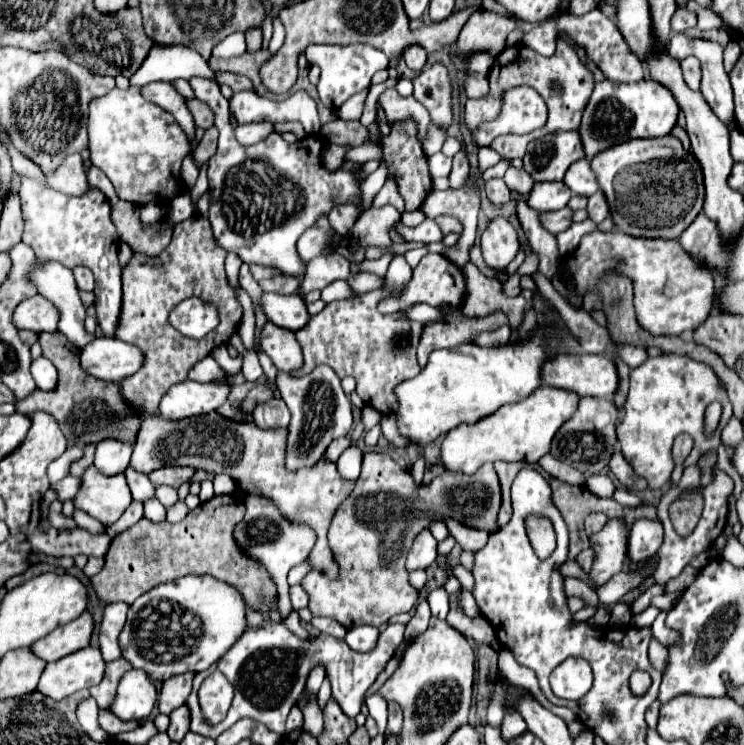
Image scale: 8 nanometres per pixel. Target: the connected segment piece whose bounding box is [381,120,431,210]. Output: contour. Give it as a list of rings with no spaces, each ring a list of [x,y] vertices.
[[[405,120],[393,126],[389,136],[381,136],[381,146],[385,154],[393,154],[399,194],[407,202],[407,210],[417,210],[431,190],[431,178],[427,156],[415,138],[415,124]]]

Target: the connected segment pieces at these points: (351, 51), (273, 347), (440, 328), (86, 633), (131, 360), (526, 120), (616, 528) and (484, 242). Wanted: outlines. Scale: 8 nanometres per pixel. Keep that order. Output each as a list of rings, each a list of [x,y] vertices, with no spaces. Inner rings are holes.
[[[311,44],[305,50],[307,62],[321,68],[321,80],[317,84],[319,98],[329,110],[337,110],[345,100],[349,100],[353,94],[361,92],[371,84],[371,78],[377,70],[387,68],[389,58],[383,56],[383,52],[371,48],[369,44],[349,44],[349,46],[321,46]]]
[[[267,322],[263,328],[261,348],[267,352],[267,356],[273,360],[273,364],[287,374],[291,370],[299,368],[299,364],[303,362],[301,348],[299,348],[299,342],[295,340],[295,334],[287,328],[279,328],[271,322]]]
[[[443,306],[439,308],[445,314],[443,322],[425,324],[421,332],[421,340],[417,346],[417,362],[425,366],[427,356],[437,348],[453,348],[455,344],[473,342],[469,340],[473,334],[483,330],[495,330],[507,324],[507,316],[503,312],[491,312],[481,318],[471,318],[463,314],[463,306]]]
[[[83,612],[77,620],[73,620],[71,624],[65,624],[63,628],[57,628],[55,632],[47,634],[43,640],[39,640],[39,644],[33,644],[31,648],[45,662],[59,660],[67,654],[73,654],[77,650],[87,648],[91,634],[93,634],[93,626],[95,626],[93,614]]]
[[[97,338],[93,344],[87,344],[87,348],[81,350],[83,370],[95,378],[111,382],[123,382],[125,378],[133,376],[143,362],[143,352],[119,338]]]
[[[513,88],[505,94],[501,114],[493,122],[485,122],[475,132],[475,142],[493,142],[501,134],[523,135],[541,128],[547,121],[545,101],[531,88]]]
[[[607,520],[601,532],[591,536],[591,546],[595,550],[595,562],[589,572],[589,580],[603,586],[611,576],[621,572],[627,558],[627,532],[619,520]]]
[[[497,216],[489,222],[481,236],[481,252],[489,266],[493,268],[507,268],[507,264],[519,252],[519,238],[515,228],[503,218]]]

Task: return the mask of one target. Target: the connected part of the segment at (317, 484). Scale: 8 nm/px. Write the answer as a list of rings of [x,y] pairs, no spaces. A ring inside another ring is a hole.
[[[155,412],[153,416],[147,416],[147,420],[143,420],[141,424],[139,436],[133,444],[131,466],[143,474],[149,474],[163,466],[189,466],[195,470],[205,470],[213,476],[231,476],[241,492],[271,498],[277,510],[283,512],[283,516],[291,524],[311,526],[317,534],[317,542],[307,562],[313,570],[323,572],[329,578],[335,578],[339,576],[339,566],[327,544],[327,528],[337,506],[351,494],[355,482],[343,480],[335,464],[325,460],[325,456],[321,456],[321,460],[313,466],[299,468],[295,472],[287,470],[287,436],[287,428],[261,430],[255,422],[227,420],[217,412],[191,416],[183,420],[167,420],[159,412]]]

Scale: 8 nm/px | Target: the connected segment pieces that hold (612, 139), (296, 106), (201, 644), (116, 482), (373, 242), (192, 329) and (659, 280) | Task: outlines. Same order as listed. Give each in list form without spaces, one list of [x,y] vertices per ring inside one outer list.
[[[645,78],[641,82],[631,82],[631,84],[617,84],[609,80],[597,82],[579,126],[587,160],[591,160],[603,148],[609,148],[613,144],[619,144],[631,138],[667,136],[677,126],[679,112],[681,108],[673,92],[651,78]]]
[[[249,88],[233,94],[229,106],[239,124],[263,120],[301,122],[307,134],[319,134],[321,128],[315,100],[305,90],[299,90],[285,100],[269,100],[261,96],[255,88]]]
[[[183,576],[175,582],[159,584],[135,600],[127,614],[127,624],[119,636],[123,646],[123,658],[131,662],[133,668],[145,670],[153,680],[167,680],[185,672],[201,672],[215,664],[245,632],[247,604],[243,596],[227,582],[215,580],[213,576]]]
[[[93,466],[83,474],[83,486],[75,496],[75,508],[85,510],[101,524],[109,526],[119,520],[119,516],[129,506],[129,486],[125,474],[103,476]]]
[[[391,206],[371,207],[365,211],[353,228],[353,238],[358,244],[367,248],[370,246],[389,246],[389,220],[399,220],[397,208]]]
[[[187,298],[171,310],[169,324],[183,336],[199,340],[219,326],[219,312],[205,300]]]
[[[601,232],[583,236],[575,256],[563,260],[563,268],[569,270],[571,278],[581,294],[597,284],[607,268],[619,264],[619,270],[633,280],[635,290],[635,312],[639,324],[651,334],[681,334],[695,330],[711,314],[715,300],[715,282],[707,266],[693,260],[679,244],[679,240],[663,238],[635,238],[623,232]]]

